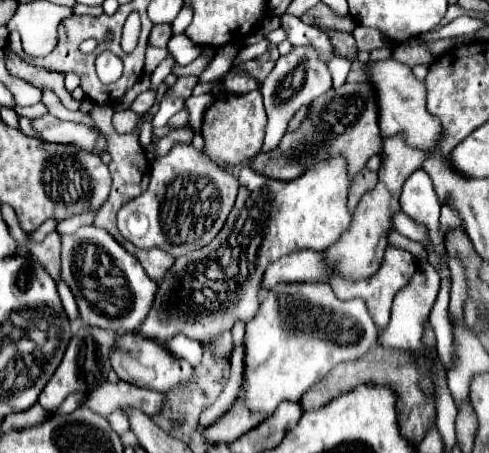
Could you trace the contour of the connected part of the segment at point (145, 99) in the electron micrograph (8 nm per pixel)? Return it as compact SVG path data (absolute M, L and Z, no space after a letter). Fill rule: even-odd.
M147 90L147 92L143 92L143 94L139 94L135 98L135 102L131 104L131 110L137 112L137 114L145 114L155 104L155 100L157 100L157 92L155 90Z

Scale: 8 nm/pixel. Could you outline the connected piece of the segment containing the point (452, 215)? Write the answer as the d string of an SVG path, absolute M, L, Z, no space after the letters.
M443 206L441 208L441 230L445 234L447 230L453 230L453 228L461 228L461 220L457 218L457 212L453 208Z

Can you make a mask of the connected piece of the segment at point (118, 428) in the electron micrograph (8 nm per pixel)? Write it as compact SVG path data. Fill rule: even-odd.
M121 410L113 412L113 414L111 414L107 420L109 420L111 428L113 428L117 434L125 434L125 432L129 430L129 422L127 422L127 418L125 418L125 414L123 414Z

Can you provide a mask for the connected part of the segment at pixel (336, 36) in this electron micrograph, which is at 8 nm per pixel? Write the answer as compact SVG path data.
M327 32L327 34L329 34L331 44L337 48L337 54L341 58L349 58L351 52L357 52L355 40L351 34L345 34L345 32Z

